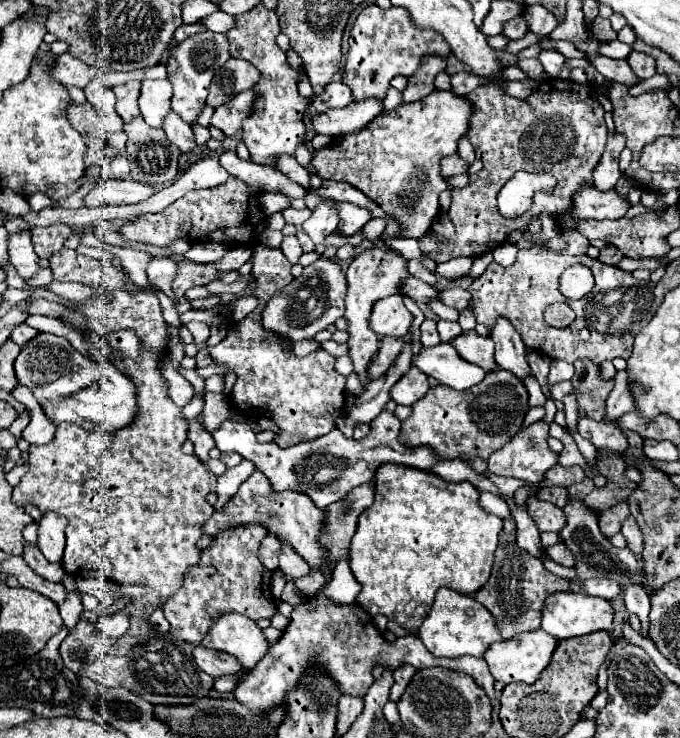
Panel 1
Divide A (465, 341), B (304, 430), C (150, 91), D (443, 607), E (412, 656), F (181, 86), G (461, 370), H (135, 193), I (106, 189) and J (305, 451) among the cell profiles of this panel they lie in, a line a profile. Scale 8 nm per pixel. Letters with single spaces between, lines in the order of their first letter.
A
B
C
D
E
F
G
H I
J

